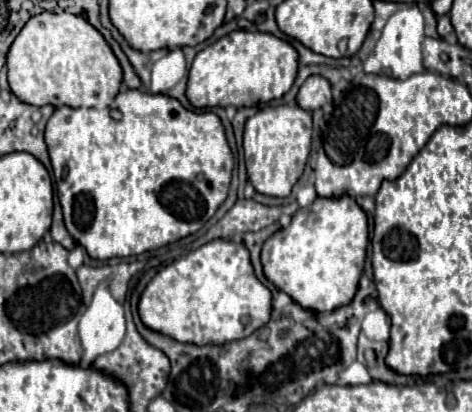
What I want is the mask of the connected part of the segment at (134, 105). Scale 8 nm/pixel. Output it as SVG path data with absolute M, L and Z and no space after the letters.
M123 88L105 110L61 106L45 128L57 196L69 234L91 258L107 260L161 248L197 232L225 202L235 166L221 118L213 112L193 112L165 94Z

